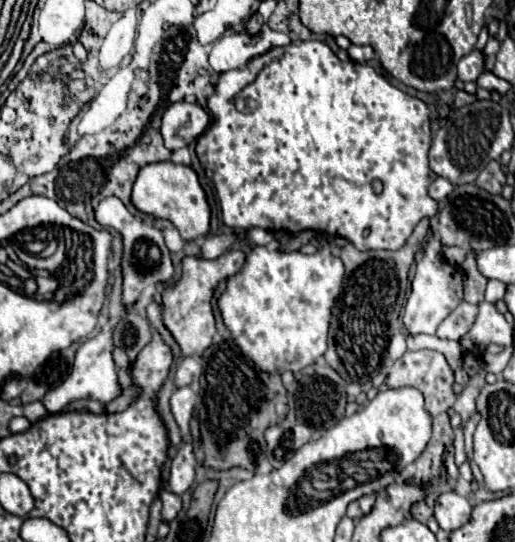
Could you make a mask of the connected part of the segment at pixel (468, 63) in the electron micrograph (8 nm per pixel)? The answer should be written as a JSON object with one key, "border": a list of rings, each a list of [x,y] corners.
{"border":[[[473,50],[459,62],[459,80],[461,82],[475,82],[477,76],[483,72],[483,54]]]}

